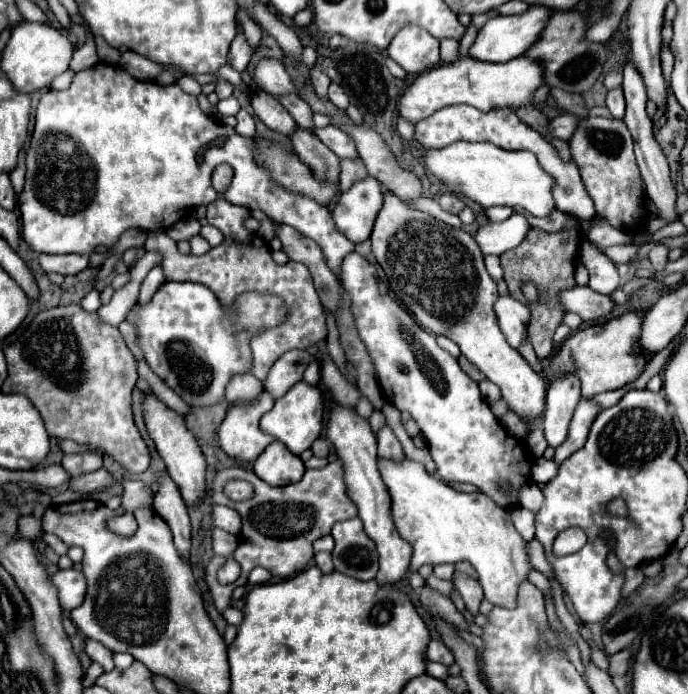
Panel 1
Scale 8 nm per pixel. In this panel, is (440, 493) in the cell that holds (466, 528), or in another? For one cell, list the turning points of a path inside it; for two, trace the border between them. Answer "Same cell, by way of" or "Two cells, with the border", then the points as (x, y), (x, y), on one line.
Same cell, by way of (466, 525)

